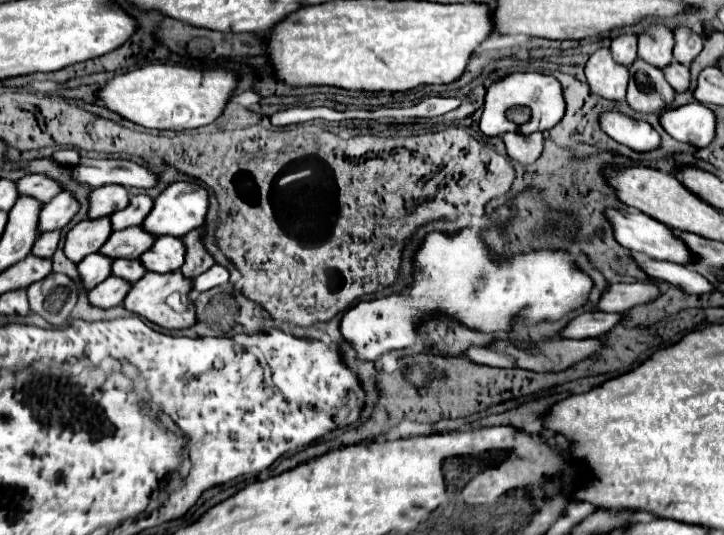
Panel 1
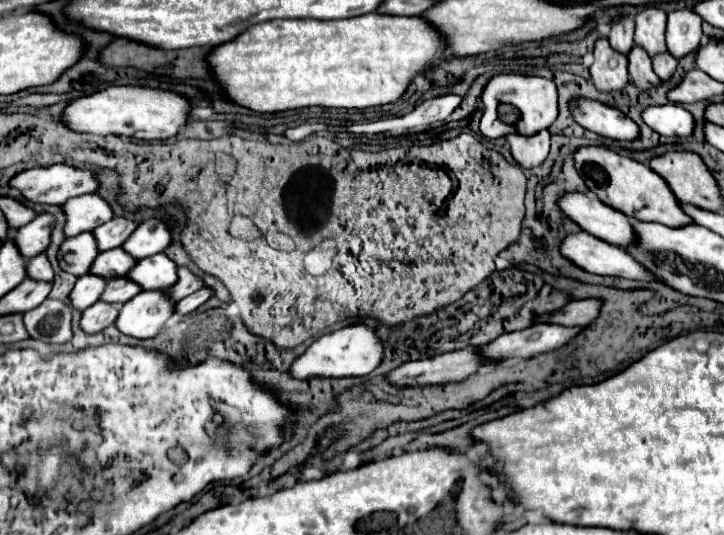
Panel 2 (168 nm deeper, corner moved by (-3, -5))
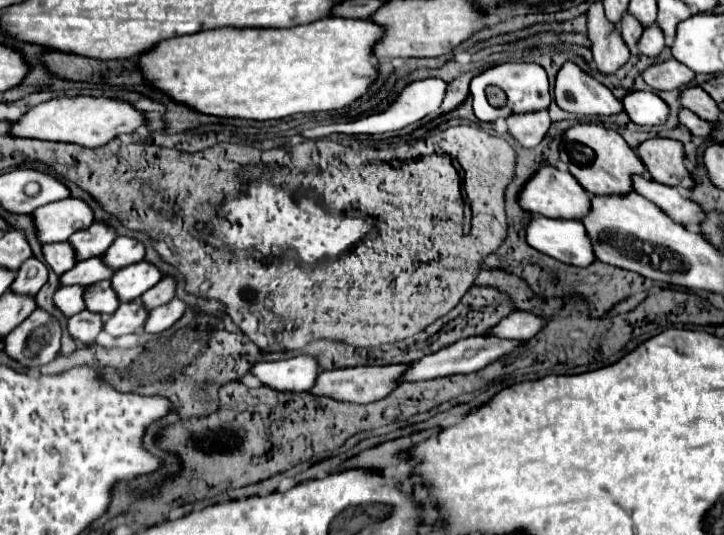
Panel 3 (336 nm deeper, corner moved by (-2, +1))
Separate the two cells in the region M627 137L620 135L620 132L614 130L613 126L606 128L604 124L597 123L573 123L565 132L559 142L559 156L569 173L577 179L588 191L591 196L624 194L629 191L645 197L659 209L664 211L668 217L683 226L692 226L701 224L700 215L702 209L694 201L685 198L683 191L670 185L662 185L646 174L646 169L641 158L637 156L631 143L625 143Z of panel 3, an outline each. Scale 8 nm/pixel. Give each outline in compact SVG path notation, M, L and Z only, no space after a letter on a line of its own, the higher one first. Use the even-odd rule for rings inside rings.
M573 123L562 133L558 160L567 165L569 173L591 196L629 193L633 190L632 176L646 174L646 169L631 143L625 143L626 138L613 126L606 128L604 124Z
M635 174L631 178L635 193L651 201L659 209L664 211L668 217L683 226L701 224L700 215L702 209L694 201L685 198L683 191L670 185L662 185L648 174Z

